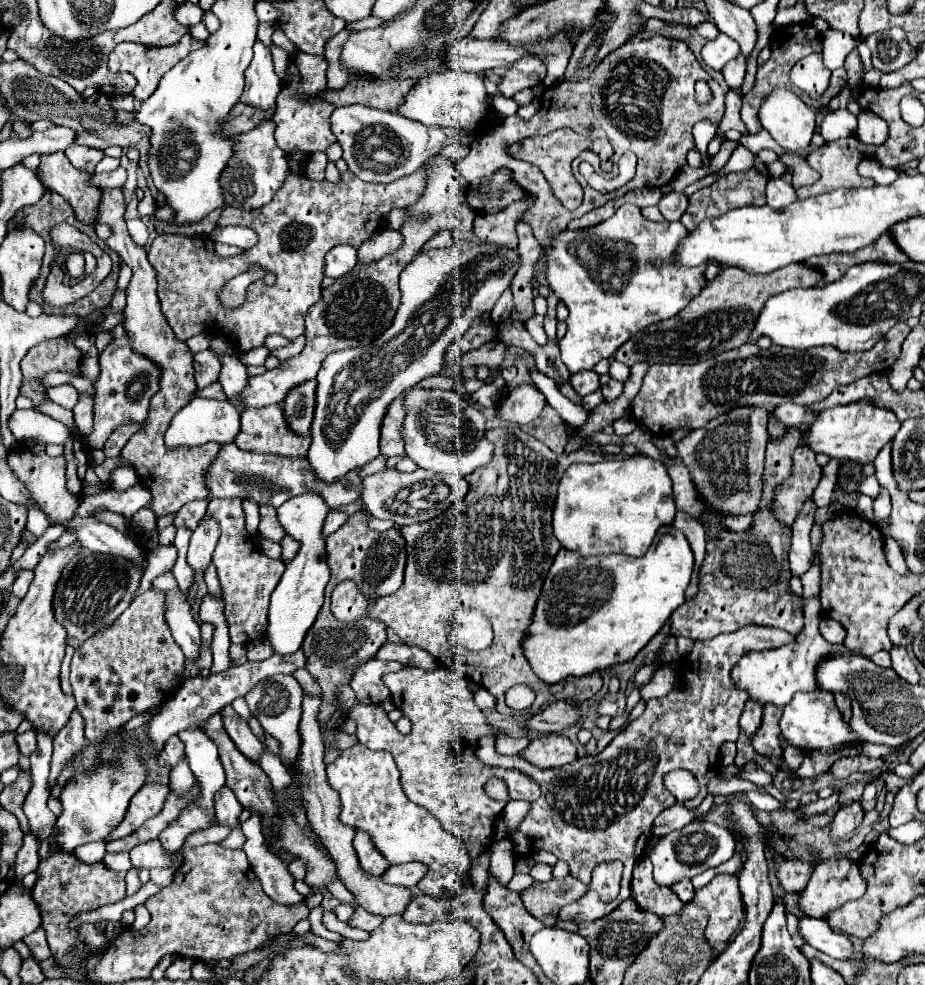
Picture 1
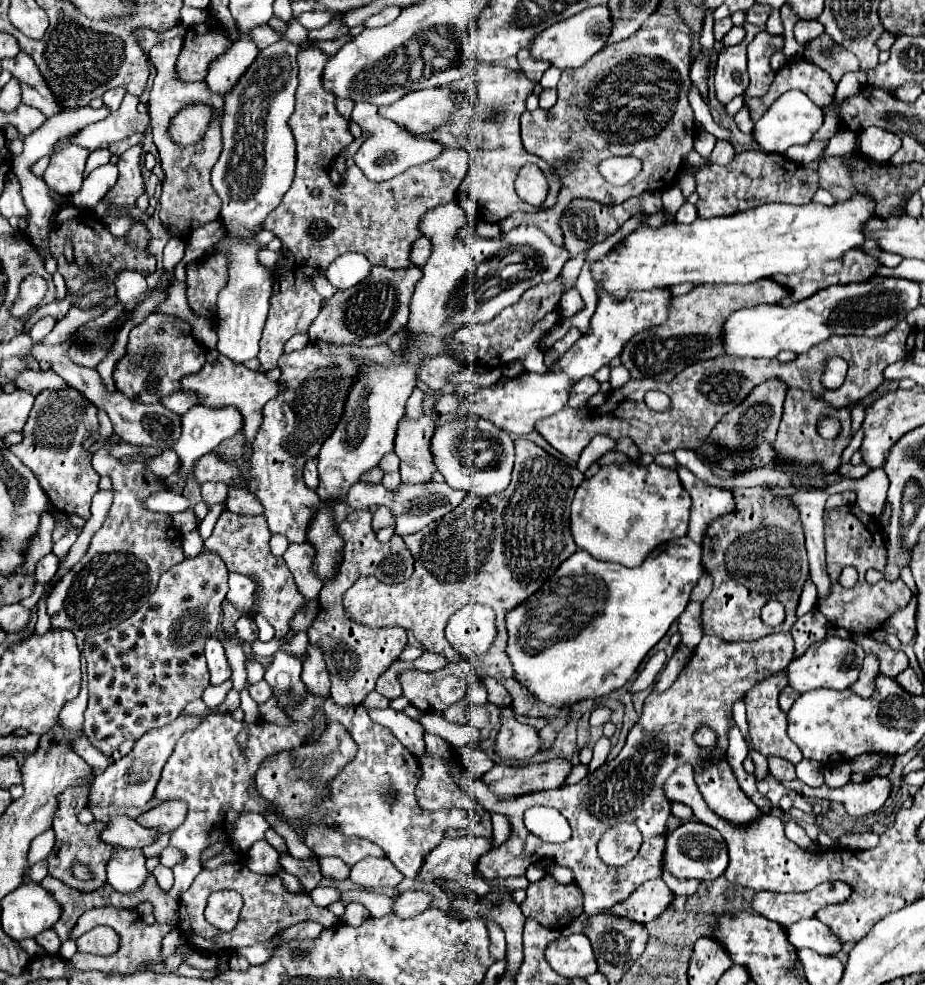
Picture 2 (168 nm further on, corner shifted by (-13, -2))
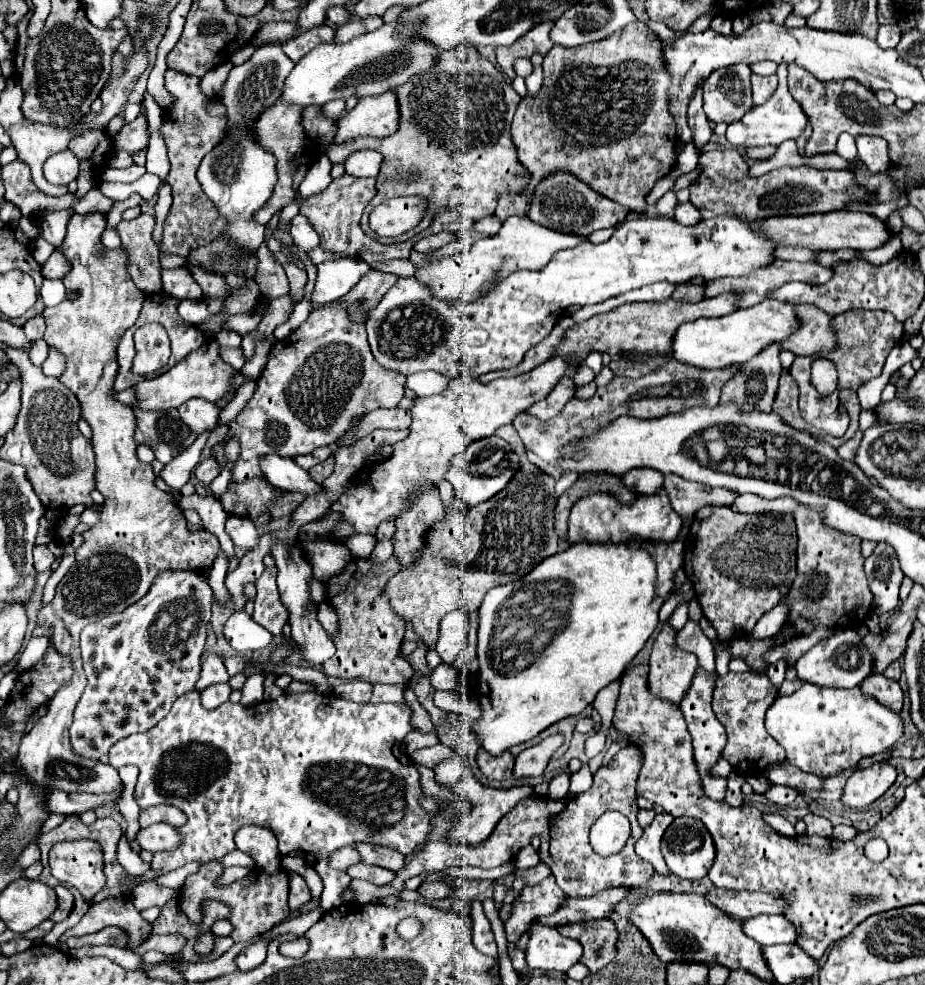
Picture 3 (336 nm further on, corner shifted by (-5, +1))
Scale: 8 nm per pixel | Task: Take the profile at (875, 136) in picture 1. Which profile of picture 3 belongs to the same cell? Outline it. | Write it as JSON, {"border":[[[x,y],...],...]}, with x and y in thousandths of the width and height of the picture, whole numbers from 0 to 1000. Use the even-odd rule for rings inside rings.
{"border":[[[931,136],[924,140],[924,144],[926,144],[926,152],[929,152],[929,162],[942,175],[955,175],[963,169],[961,158],[959,158],[959,144],[955,140]]]}

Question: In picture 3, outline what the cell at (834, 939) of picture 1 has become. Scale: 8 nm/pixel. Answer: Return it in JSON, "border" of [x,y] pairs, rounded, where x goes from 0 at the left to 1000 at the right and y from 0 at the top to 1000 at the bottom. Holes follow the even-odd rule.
{"border":[[[818,930],[803,936],[805,948],[818,954],[823,960],[838,960],[838,958],[859,958],[864,948],[855,934],[849,930]]]}

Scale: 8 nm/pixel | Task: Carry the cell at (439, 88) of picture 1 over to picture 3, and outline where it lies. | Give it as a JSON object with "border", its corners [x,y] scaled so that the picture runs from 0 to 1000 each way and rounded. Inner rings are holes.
{"border":[[[416,93],[408,99],[388,102],[386,108],[366,122],[362,144],[373,144],[386,138],[421,138],[431,130],[431,106],[427,93]]]}

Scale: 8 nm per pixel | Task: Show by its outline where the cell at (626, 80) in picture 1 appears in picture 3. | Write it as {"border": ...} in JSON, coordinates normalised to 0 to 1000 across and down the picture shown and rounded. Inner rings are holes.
{"border":[[[682,22],[663,37],[628,49],[602,49],[587,61],[591,85],[578,98],[561,104],[552,136],[565,169],[574,175],[570,195],[552,201],[542,199],[537,221],[570,219],[574,193],[598,175],[615,175],[637,187],[645,197],[680,211],[697,215],[697,199],[732,164],[730,120],[723,114],[725,75],[717,61],[715,39],[697,24]],[[689,61],[689,67],[674,67],[674,73],[643,73]]]}

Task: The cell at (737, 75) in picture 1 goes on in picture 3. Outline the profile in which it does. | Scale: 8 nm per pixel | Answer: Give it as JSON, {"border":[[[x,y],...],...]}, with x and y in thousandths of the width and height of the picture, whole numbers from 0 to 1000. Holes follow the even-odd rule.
{"border":[[[812,77],[814,87],[814,106],[827,106],[840,89],[840,77]]]}

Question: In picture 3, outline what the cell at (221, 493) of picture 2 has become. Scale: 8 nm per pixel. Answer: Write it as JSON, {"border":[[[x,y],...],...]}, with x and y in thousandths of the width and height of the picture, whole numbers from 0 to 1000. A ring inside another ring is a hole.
{"border":[[[219,467],[213,475],[211,475],[211,489],[219,491],[222,495],[226,495],[226,491],[237,483],[237,473],[232,467]]]}

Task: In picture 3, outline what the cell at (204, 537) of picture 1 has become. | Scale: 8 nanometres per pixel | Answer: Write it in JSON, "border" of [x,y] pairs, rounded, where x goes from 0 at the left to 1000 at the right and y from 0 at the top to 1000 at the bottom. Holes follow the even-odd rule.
{"border":[[[174,579],[157,607],[142,613],[129,623],[120,623],[107,631],[92,636],[88,642],[88,668],[96,692],[81,719],[81,731],[75,743],[79,761],[85,768],[105,772],[109,765],[118,763],[126,751],[148,743],[159,743],[174,729],[178,729],[196,705],[211,701],[217,682],[219,656],[224,650],[228,613],[230,599],[219,581]]]}

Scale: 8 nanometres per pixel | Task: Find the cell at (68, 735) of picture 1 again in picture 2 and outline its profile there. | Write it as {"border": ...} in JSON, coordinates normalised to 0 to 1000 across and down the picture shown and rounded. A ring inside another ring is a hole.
{"border":[[[90,797],[90,799],[79,799],[79,801],[72,801],[66,809],[64,809],[64,821],[59,825],[59,834],[57,834],[57,844],[62,848],[62,872],[59,872],[59,878],[53,880],[53,888],[64,892],[66,896],[72,896],[75,901],[88,905],[88,907],[96,907],[96,905],[103,905],[107,901],[111,901],[116,896],[116,888],[114,888],[114,880],[120,872],[120,868],[124,866],[124,860],[114,856],[109,852],[109,844],[114,844],[114,836],[105,834],[105,836],[98,836],[98,838],[90,838],[85,836],[83,831],[83,825],[94,817],[94,805],[96,805],[96,797]],[[85,872],[85,874],[92,874],[96,878],[96,882],[101,884],[103,892],[101,894],[83,894],[79,892],[77,888],[77,876]]]}

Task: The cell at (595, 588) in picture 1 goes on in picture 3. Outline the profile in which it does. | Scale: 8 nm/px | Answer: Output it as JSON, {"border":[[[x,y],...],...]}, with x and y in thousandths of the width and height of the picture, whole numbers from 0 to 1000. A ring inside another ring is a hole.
{"border":[[[730,548],[719,552],[717,556],[710,556],[710,552],[704,554],[704,550],[693,550],[689,552],[669,552],[669,554],[637,554],[637,552],[624,552],[624,554],[615,554],[609,560],[602,560],[602,564],[596,564],[594,569],[585,571],[576,581],[572,581],[572,585],[568,585],[568,589],[559,589],[559,593],[546,593],[546,595],[537,595],[531,597],[518,617],[518,656],[516,656],[516,666],[518,666],[518,694],[522,696],[524,707],[518,707],[518,715],[522,721],[522,727],[514,733],[511,741],[518,747],[520,757],[524,757],[524,761],[529,765],[542,765],[546,761],[550,761],[552,757],[574,751],[578,749],[585,741],[589,741],[591,737],[600,735],[606,729],[613,727],[622,727],[626,723],[630,723],[645,707],[645,703],[650,698],[654,698],[658,692],[667,690],[674,686],[678,674],[686,668],[686,664],[697,656],[699,648],[706,644],[706,640],[712,634],[712,619],[717,615],[717,611],[721,609],[721,605],[728,599],[730,593],[730,583],[738,579],[738,550]]]}

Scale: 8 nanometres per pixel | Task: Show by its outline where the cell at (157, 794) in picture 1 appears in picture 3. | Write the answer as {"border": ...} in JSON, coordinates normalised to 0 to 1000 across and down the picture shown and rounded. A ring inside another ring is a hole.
{"border":[[[181,816],[157,820],[157,822],[152,822],[152,830],[150,830],[155,841],[159,841],[163,837],[170,837],[170,835],[181,835],[185,839],[196,839],[196,837],[200,837],[200,832],[202,832],[202,828],[194,820],[181,818]]]}

